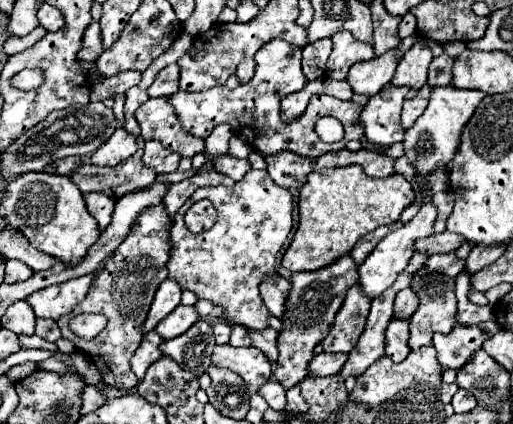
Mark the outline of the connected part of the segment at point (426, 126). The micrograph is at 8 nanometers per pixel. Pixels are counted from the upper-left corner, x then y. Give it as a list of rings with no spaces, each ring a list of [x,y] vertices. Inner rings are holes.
[[[452,85],[432,87],[432,95],[430,95],[426,111],[418,117],[414,127],[406,131],[406,139],[404,139],[406,157],[410,159],[410,163],[416,165],[418,175],[426,177],[436,167],[450,165],[450,161],[460,145],[460,131],[468,123],[468,119],[472,117],[474,109],[480,105],[482,99],[484,99],[482,91],[460,91],[458,87],[452,87]],[[420,143],[422,145],[426,143],[428,147],[418,147]]]

